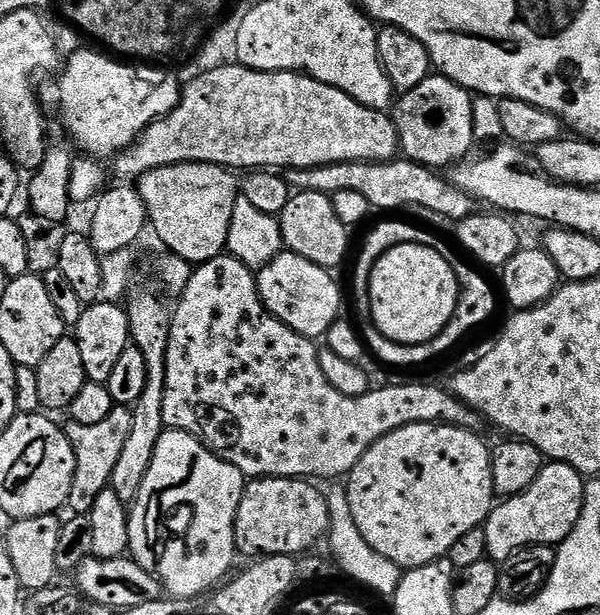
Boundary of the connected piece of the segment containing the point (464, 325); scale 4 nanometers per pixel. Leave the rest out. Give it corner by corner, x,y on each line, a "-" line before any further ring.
389,217
386,223
377,223
369,231
369,236
365,239
365,244
361,247
361,252
357,255
357,264
353,267
353,299
361,306
361,309
368,308
369,305
369,273
379,261
379,257
383,257
391,249
395,249
400,243
418,243
424,247
434,247
439,254
444,257
451,265
451,269
457,278
457,285
461,288
457,304
455,305
455,313
451,317
451,321
447,321
447,325
443,329
443,333
439,333
431,341
419,343
415,347
402,347
401,344
391,341
387,337
383,337
383,333
379,333
379,329
373,324
373,319
368,313
362,314
359,330
364,338
366,348
370,352
373,351
385,363
405,363
410,359
413,363
425,363
428,359
433,359
436,355
445,355
468,331
473,331
476,327
481,327
485,323
485,319
489,319
497,311
496,299
499,295
493,292
493,287
480,275
482,272
452,242
448,243
445,239
440,239
433,231
424,231
421,227
416,227
413,223
404,223
403,220
397,219
401,217

